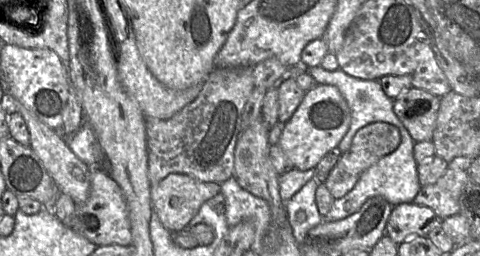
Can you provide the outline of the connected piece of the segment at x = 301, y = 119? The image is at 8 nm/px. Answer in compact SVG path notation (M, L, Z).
M320 84L305 93L292 117L285 123L278 146L294 169L314 169L330 150L337 147L351 122L350 109L337 87Z

